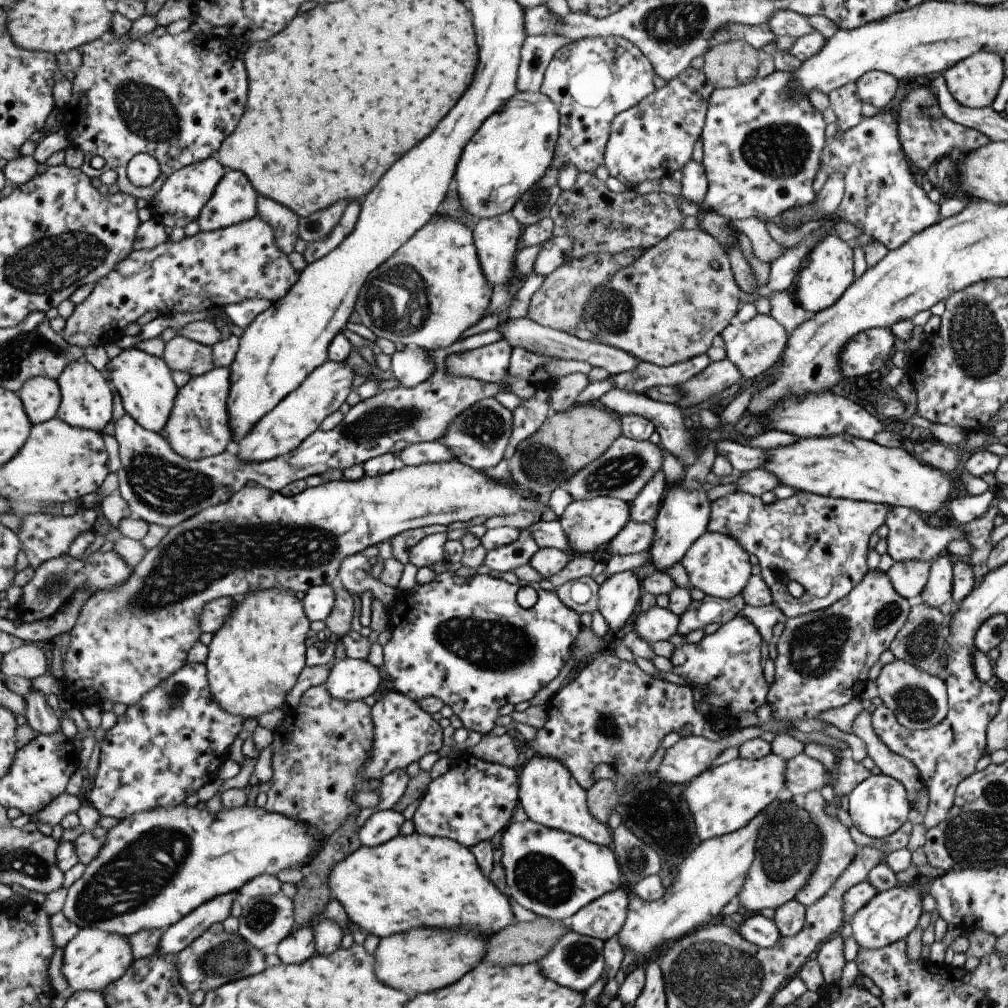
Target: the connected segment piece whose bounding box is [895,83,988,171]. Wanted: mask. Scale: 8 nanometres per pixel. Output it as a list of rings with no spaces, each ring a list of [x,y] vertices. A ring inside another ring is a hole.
[[[925,83],[905,96],[897,106],[895,116],[897,138],[905,158],[909,160],[911,167],[915,164],[924,171],[927,170],[931,162],[936,162],[937,157],[942,154],[947,155],[953,147],[957,147],[961,153],[967,154],[970,150],[978,149],[988,141],[982,132],[945,118],[938,107],[937,99],[928,89],[928,84]]]

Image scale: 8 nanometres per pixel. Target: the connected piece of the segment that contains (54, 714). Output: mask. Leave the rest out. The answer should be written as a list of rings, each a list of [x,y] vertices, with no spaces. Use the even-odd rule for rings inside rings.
[[[31,689],[26,696],[27,722],[35,728],[39,734],[51,734],[61,728],[61,716],[58,710],[53,710],[47,702],[45,695]]]

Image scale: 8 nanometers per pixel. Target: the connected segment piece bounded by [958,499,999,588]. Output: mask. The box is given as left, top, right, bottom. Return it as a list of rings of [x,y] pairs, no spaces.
[[[992,499],[989,501],[986,513],[982,517],[958,526],[964,535],[964,539],[971,547],[971,552],[964,557],[958,557],[958,560],[971,567],[974,576],[974,588],[989,572],[986,560],[994,545],[990,539],[990,534],[993,530],[992,519],[995,518],[996,514],[999,514],[999,512],[996,508],[996,502]]]

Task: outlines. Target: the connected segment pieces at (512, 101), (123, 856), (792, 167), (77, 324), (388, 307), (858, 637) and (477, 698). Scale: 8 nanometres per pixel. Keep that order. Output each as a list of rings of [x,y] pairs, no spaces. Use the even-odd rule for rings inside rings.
[[[516,90],[503,106],[500,106],[481,123],[463,147],[456,162],[451,184],[456,190],[456,197],[459,197],[464,213],[469,213],[475,222],[478,219],[496,217],[509,212],[519,200],[519,196],[545,174],[553,158],[557,137],[558,112],[549,97],[541,91]]]
[[[179,804],[174,807],[159,807],[158,809],[137,813],[134,816],[120,820],[119,824],[116,824],[107,832],[104,838],[104,845],[101,847],[97,858],[85,868],[80,878],[68,888],[63,912],[82,929],[85,927],[99,927],[101,930],[127,935],[128,937],[144,930],[168,929],[193,909],[197,909],[199,905],[210,901],[213,897],[237,891],[240,886],[253,880],[256,876],[263,873],[275,876],[277,872],[287,870],[287,868],[301,870],[310,861],[312,853],[316,850],[315,836],[316,834],[312,833],[310,826],[304,825],[304,822],[294,821],[292,818],[284,817],[277,813],[268,813],[263,807],[257,807],[256,805],[243,805],[235,808],[225,808],[222,806],[215,814],[207,811],[205,806],[201,804],[194,806]]]
[[[773,69],[770,73],[767,73],[762,77],[755,77],[751,82],[737,85],[729,88],[713,88],[708,98],[708,105],[706,108],[706,115],[704,116],[704,125],[700,134],[701,148],[702,148],[702,165],[704,168],[704,175],[708,184],[708,189],[704,194],[703,200],[698,204],[693,202],[678,202],[677,211],[681,216],[697,216],[703,211],[713,211],[724,219],[730,221],[746,219],[749,217],[755,217],[763,222],[775,221],[783,211],[796,207],[797,205],[805,205],[813,200],[816,195],[811,189],[811,183],[817,170],[820,168],[820,152],[824,145],[823,129],[826,124],[821,117],[821,113],[817,111],[809,103],[807,95],[801,93],[795,93],[794,97],[785,97],[786,92],[784,89],[792,84],[792,74],[789,71],[779,71]]]
[[[257,215],[246,221],[212,231],[198,231],[177,242],[159,245],[151,250],[133,251],[105,278],[95,285],[89,298],[75,306],[61,334],[69,344],[81,347],[102,345],[104,341],[117,341],[126,328],[139,320],[145,312],[156,310],[159,315],[175,312],[201,312],[201,310],[225,309],[229,304],[254,298],[270,303],[281,298],[297,280],[298,274],[287,261],[287,255],[278,249],[272,228]]]
[[[433,216],[385,262],[367,274],[355,299],[354,310],[359,314],[360,323],[369,328],[375,337],[432,351],[453,344],[467,328],[479,322],[486,314],[491,295],[492,288],[476,255],[472,231],[461,223]]]
[[[876,568],[868,570],[843,598],[836,600],[831,606],[786,619],[776,643],[774,675],[766,694],[771,719],[786,721],[814,719],[824,710],[843,706],[850,700],[862,697],[868,681],[869,668],[875,664],[879,654],[888,649],[892,638],[906,621],[909,611],[907,599],[895,592],[887,573]]]
[[[445,571],[444,573],[435,573],[434,578],[425,584],[416,584],[412,591],[401,591],[397,593],[397,597],[390,607],[387,607],[388,612],[388,630],[391,637],[387,643],[382,646],[382,670],[389,676],[389,684],[387,688],[403,693],[407,698],[417,701],[425,697],[439,698],[444,705],[449,706],[452,714],[462,722],[462,727],[467,731],[475,731],[485,735],[491,730],[495,719],[498,717],[497,710],[504,704],[517,704],[525,700],[527,702],[537,690],[541,690],[543,686],[547,686],[561,670],[562,664],[570,660],[572,644],[581,629],[579,623],[579,614],[574,610],[567,608],[560,600],[554,591],[544,590],[539,587],[538,582],[528,582],[518,580],[515,584],[510,584],[499,577],[491,577],[489,575],[473,575],[472,577],[459,577],[455,573]],[[530,586],[536,592],[535,604],[523,609],[515,601],[515,592],[519,587]]]

